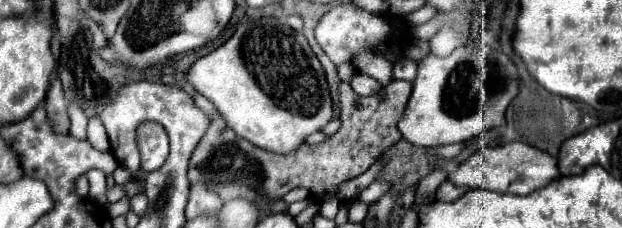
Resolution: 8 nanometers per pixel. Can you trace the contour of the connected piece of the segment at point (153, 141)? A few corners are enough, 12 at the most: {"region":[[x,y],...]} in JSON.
{"region":[[156,123],[138,127],[140,169],[160,169],[168,157],[168,135]]}

